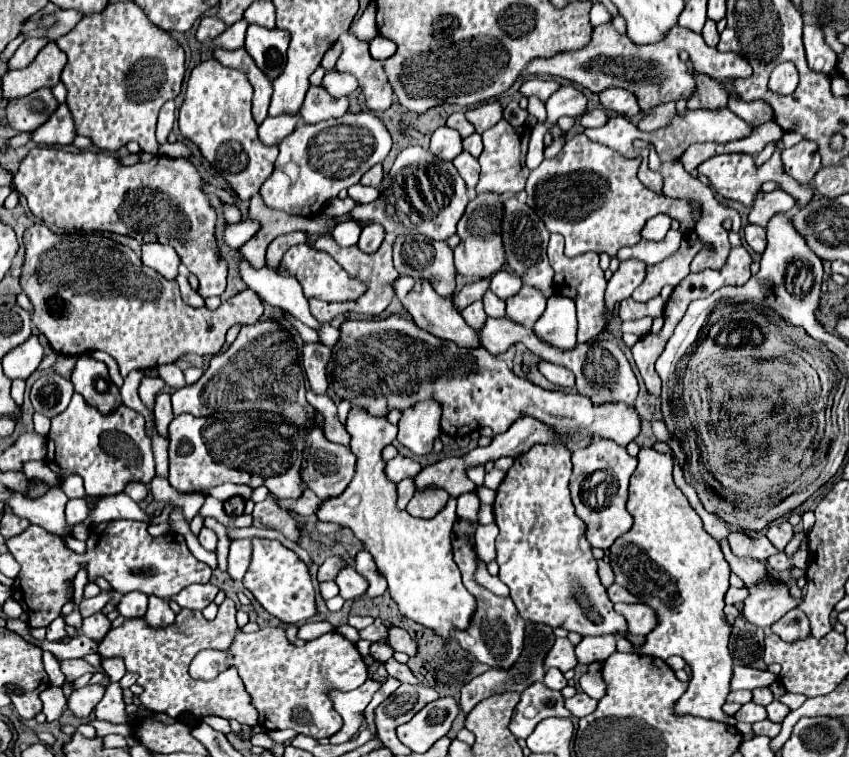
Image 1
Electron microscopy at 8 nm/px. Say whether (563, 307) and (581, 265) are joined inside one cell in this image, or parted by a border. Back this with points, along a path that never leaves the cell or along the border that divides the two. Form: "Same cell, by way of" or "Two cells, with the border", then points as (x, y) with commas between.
Two cells, with the border (555, 293), (559, 294), (560, 296), (570, 297), (575, 302), (577, 312), (577, 343)

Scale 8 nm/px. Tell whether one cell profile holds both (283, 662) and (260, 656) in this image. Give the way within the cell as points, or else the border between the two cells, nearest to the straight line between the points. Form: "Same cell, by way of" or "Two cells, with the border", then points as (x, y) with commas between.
Same cell, by way of (271, 661)

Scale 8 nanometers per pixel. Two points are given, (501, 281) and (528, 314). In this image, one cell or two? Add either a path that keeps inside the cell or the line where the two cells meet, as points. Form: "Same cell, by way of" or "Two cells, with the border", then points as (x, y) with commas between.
Two cells, with the border (506, 301), (508, 298), (514, 296), (514, 294), (517, 294), (523, 285)

